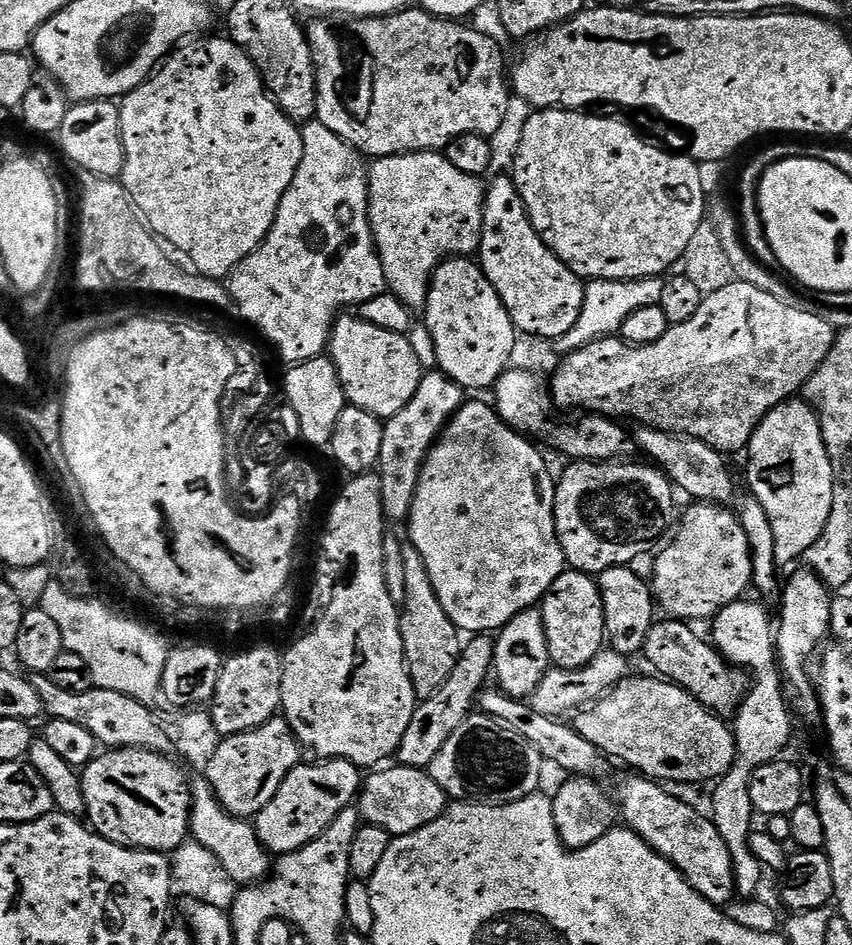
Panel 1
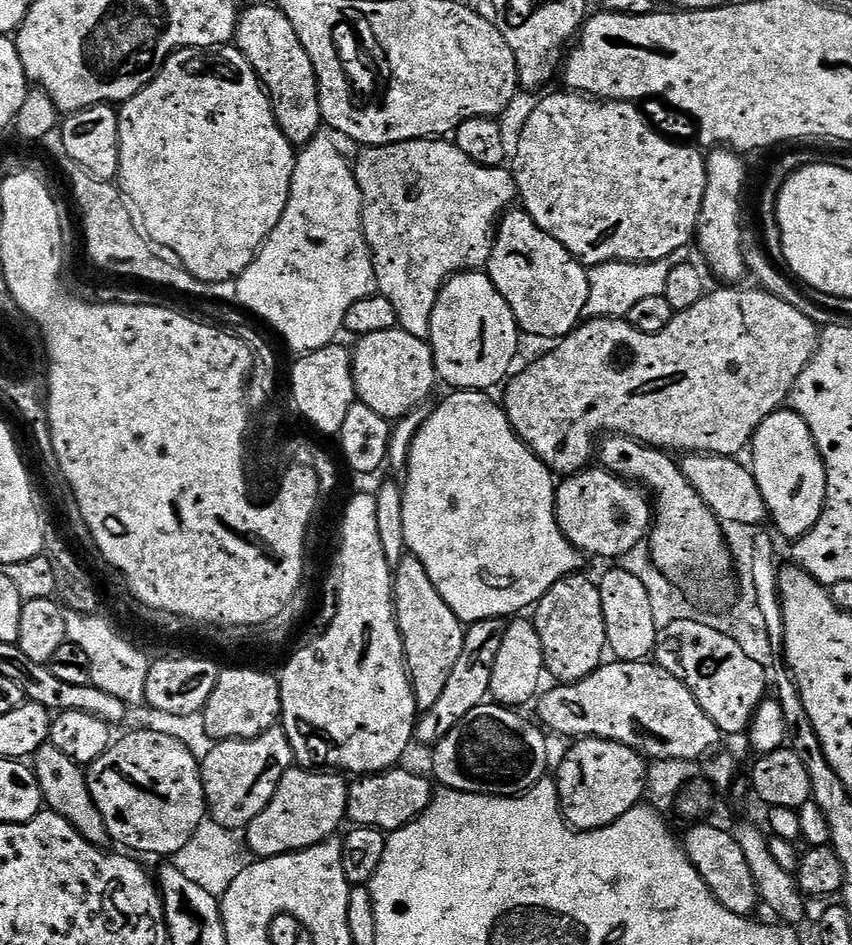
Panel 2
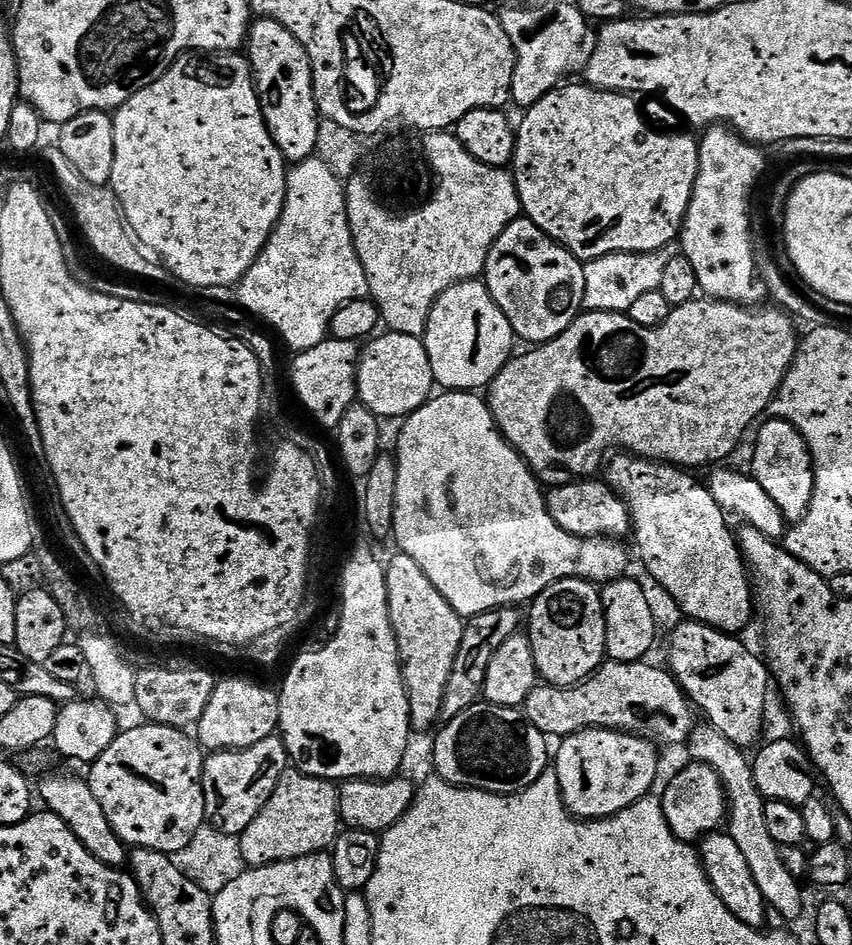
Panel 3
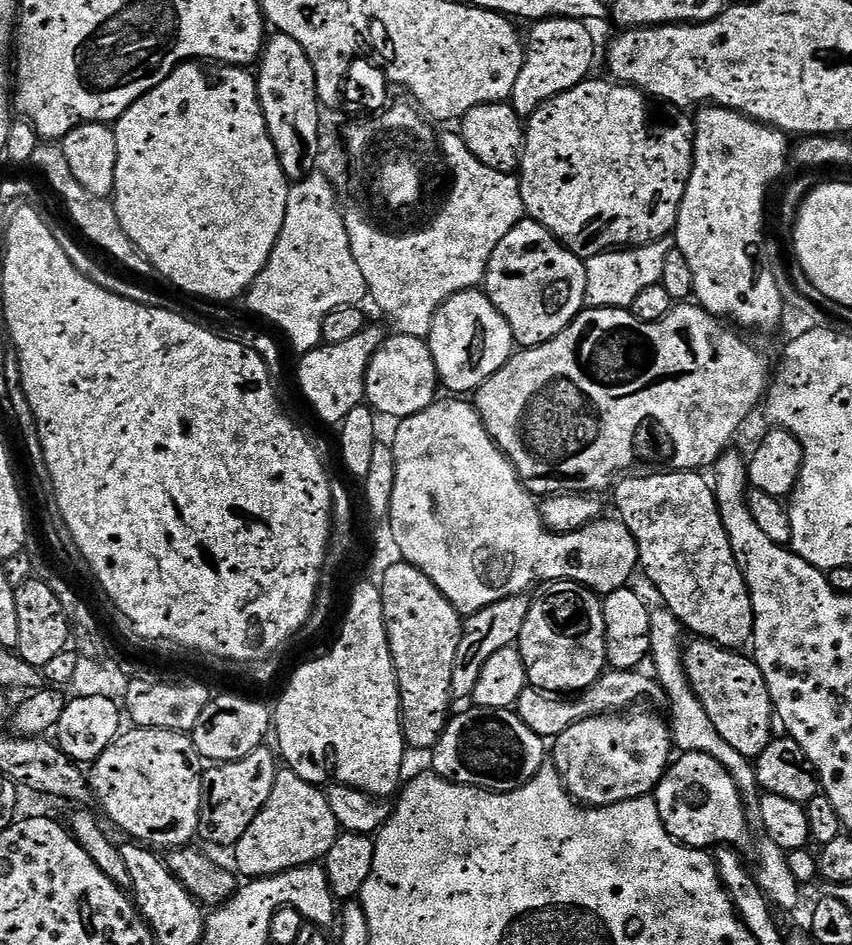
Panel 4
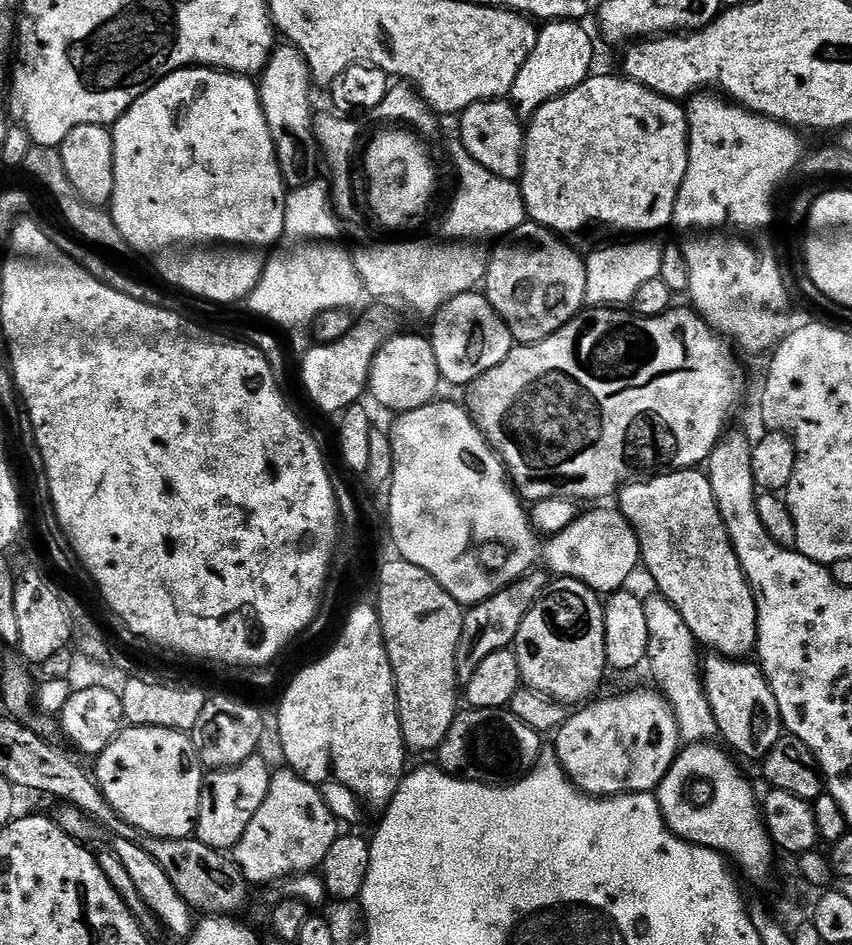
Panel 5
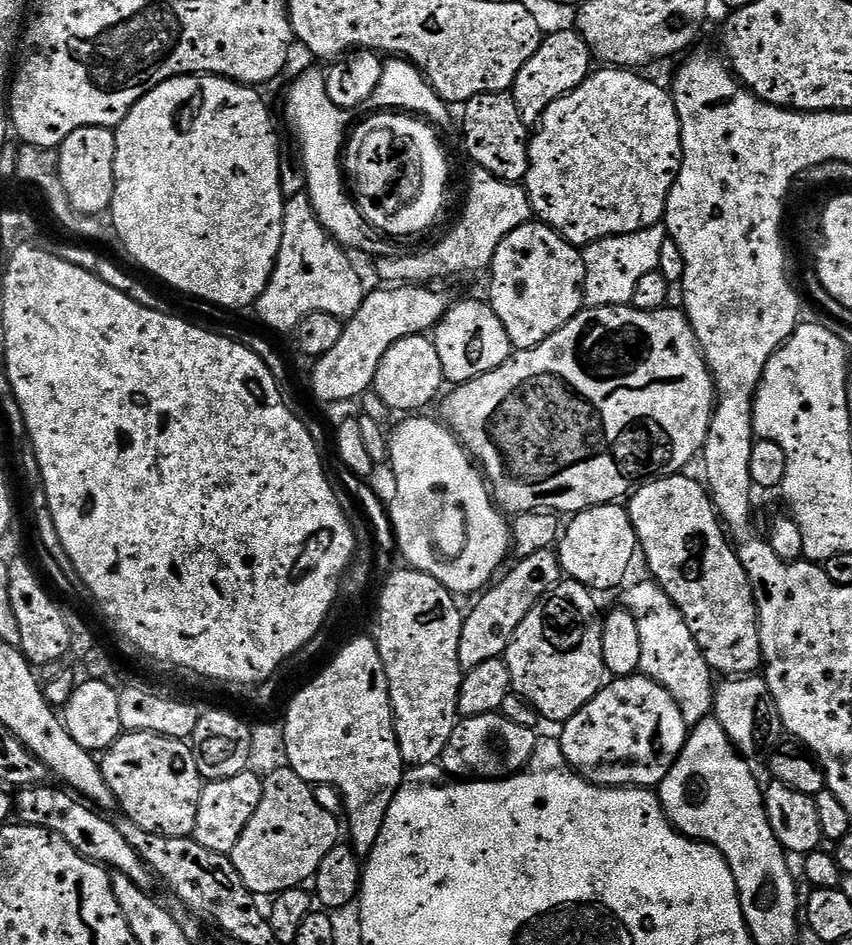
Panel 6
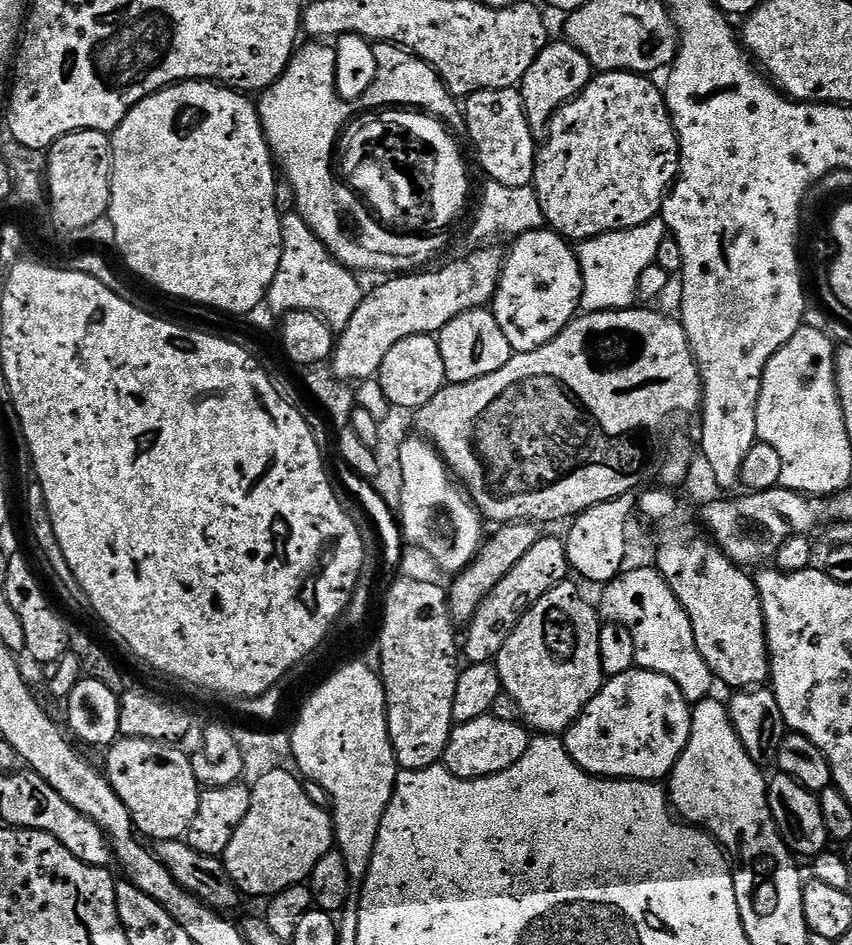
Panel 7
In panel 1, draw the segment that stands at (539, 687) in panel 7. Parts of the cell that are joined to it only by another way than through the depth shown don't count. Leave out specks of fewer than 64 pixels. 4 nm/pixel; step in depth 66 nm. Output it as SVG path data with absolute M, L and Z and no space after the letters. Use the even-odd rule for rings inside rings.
M566 570L550 586L538 608L544 619L546 646L550 646L550 661L557 668L584 668L606 644L604 607L599 583L589 573Z

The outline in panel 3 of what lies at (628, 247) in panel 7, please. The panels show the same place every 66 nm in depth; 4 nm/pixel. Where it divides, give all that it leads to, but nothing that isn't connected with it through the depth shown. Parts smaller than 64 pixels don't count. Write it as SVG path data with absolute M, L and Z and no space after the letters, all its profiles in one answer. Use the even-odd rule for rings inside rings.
M673 242L653 252L615 252L584 264L586 274L586 294L584 308L589 312L628 313L630 306L642 294L650 294L659 289L662 274L670 258L681 255L679 243Z

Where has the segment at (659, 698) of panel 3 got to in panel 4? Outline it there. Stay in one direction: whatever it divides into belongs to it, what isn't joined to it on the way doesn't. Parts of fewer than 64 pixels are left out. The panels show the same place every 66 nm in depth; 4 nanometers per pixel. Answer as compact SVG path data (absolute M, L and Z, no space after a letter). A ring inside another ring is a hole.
M608 670L604 675L598 677L583 692L565 698L563 695L547 692L541 688L527 687L518 694L518 702L515 706L515 713L534 734L545 738L555 738L562 735L574 722L582 722L591 716L602 716L615 714L621 710L628 710L633 707L643 696L652 696L658 692L658 685L651 675L643 676L640 670Z

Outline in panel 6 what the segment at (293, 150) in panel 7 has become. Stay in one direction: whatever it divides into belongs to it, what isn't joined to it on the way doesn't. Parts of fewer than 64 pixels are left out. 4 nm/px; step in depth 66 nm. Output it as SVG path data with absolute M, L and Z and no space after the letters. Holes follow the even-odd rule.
M308 68L289 86L284 116L288 119L297 142L300 143L298 155L300 163L304 165L308 183L306 194L314 206L314 214L322 222L324 229L345 250L357 248L360 252L382 251L384 240L370 231L370 225L354 203L349 189L348 192L344 189L346 176L342 171L342 149L346 144L346 133L353 123L353 113L344 111L330 100L327 94L327 75L323 71L320 73L316 68Z

